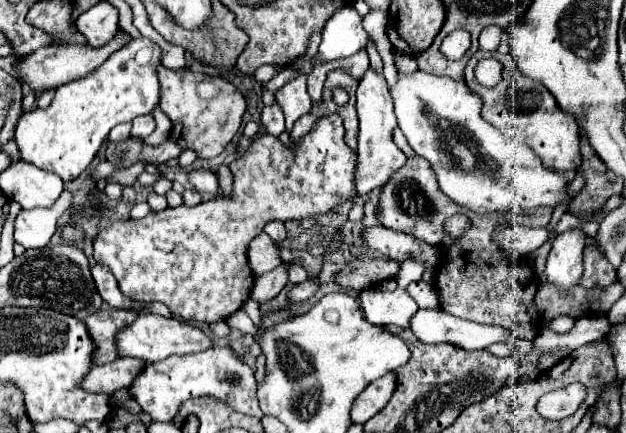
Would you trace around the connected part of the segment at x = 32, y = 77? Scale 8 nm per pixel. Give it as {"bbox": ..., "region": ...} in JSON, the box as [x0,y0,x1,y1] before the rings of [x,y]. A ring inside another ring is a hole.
{"bbox":[16,31,132,93],"region":[[[118,31],[116,37],[104,45],[102,49],[94,49],[94,47],[82,47],[82,45],[64,45],[64,47],[56,47],[56,45],[50,45],[50,47],[42,47],[42,49],[36,49],[32,53],[28,53],[26,57],[18,57],[16,61],[16,73],[20,75],[20,79],[30,85],[30,89],[36,93],[36,91],[48,91],[48,89],[58,89],[58,85],[64,85],[68,81],[76,81],[88,73],[92,73],[96,67],[100,67],[114,51],[118,51],[122,45],[126,45],[132,37],[128,33],[122,33]]]}

